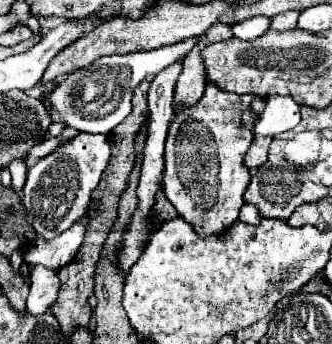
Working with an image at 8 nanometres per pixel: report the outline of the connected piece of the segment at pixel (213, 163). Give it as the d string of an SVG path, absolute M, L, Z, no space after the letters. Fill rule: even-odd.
M207 85L197 107L177 111L165 143L165 177L163 193L197 235L211 237L227 231L239 217L243 193L251 181L243 165L245 151L253 141L255 115L251 111L253 95L233 95Z

